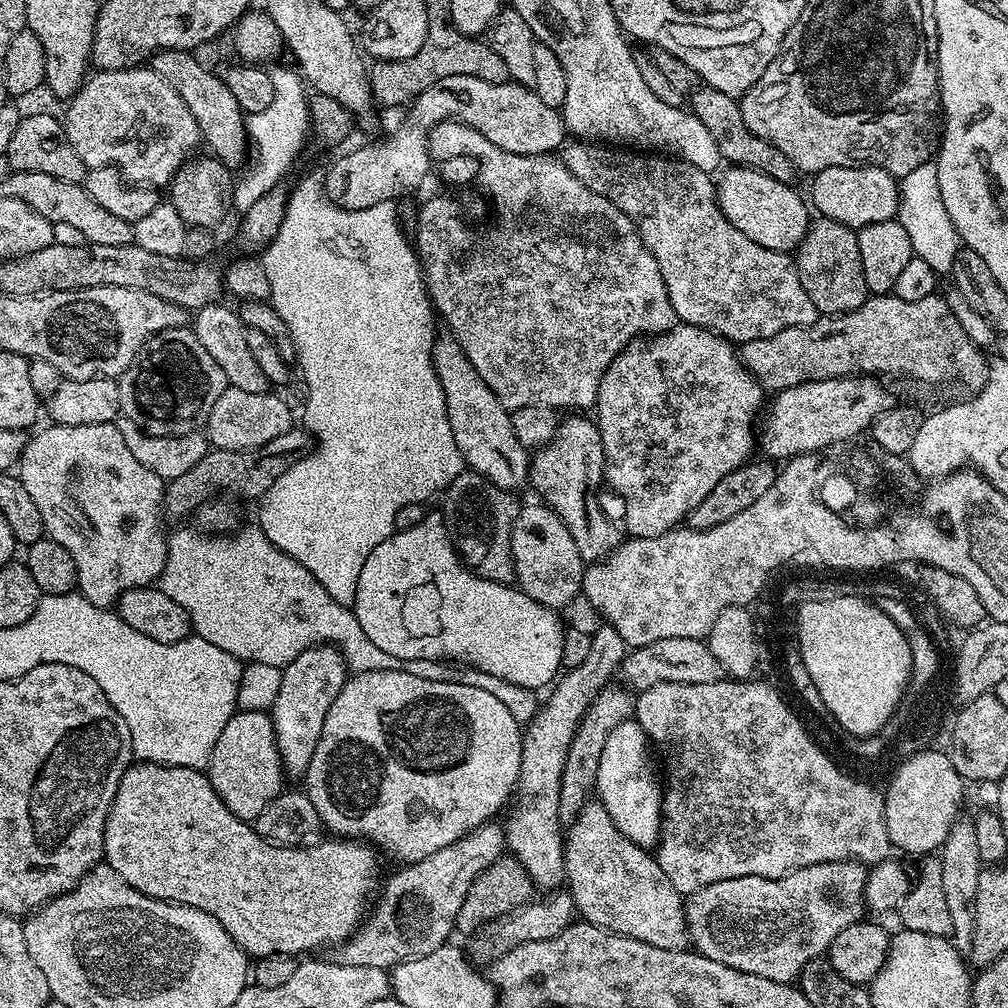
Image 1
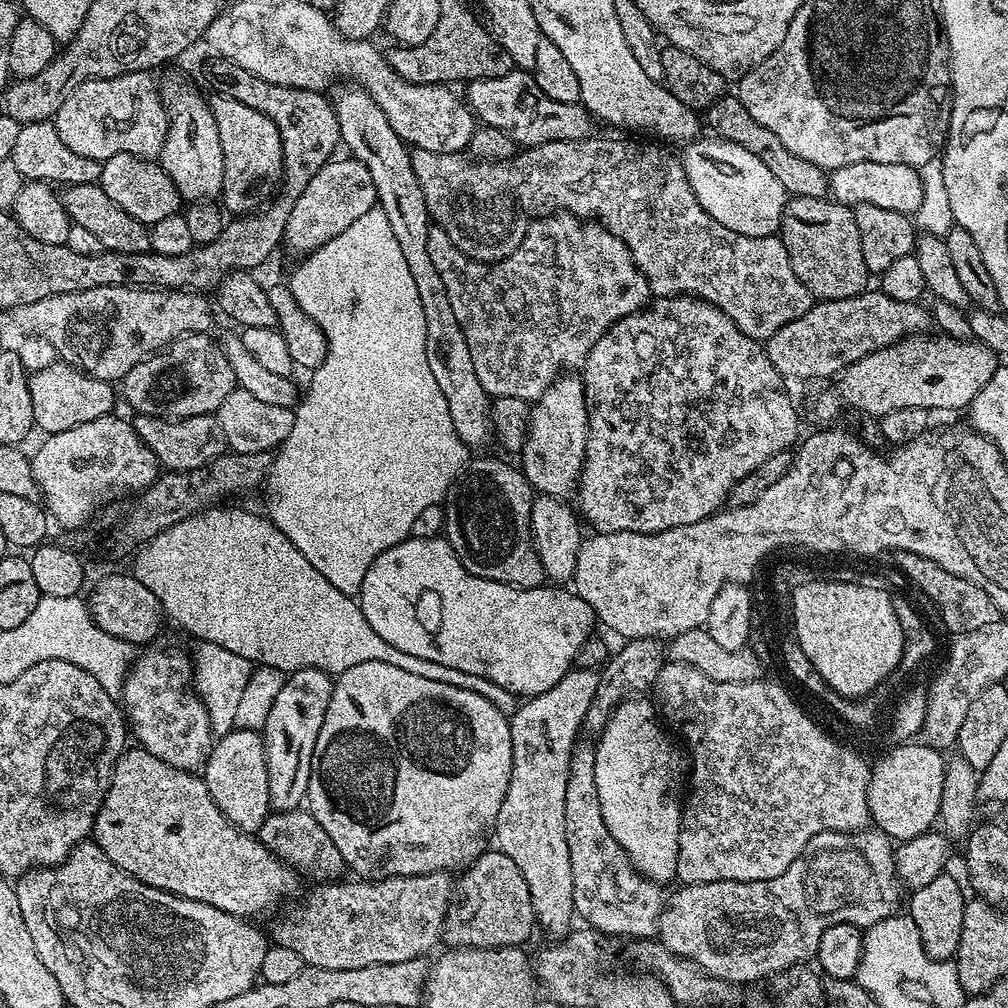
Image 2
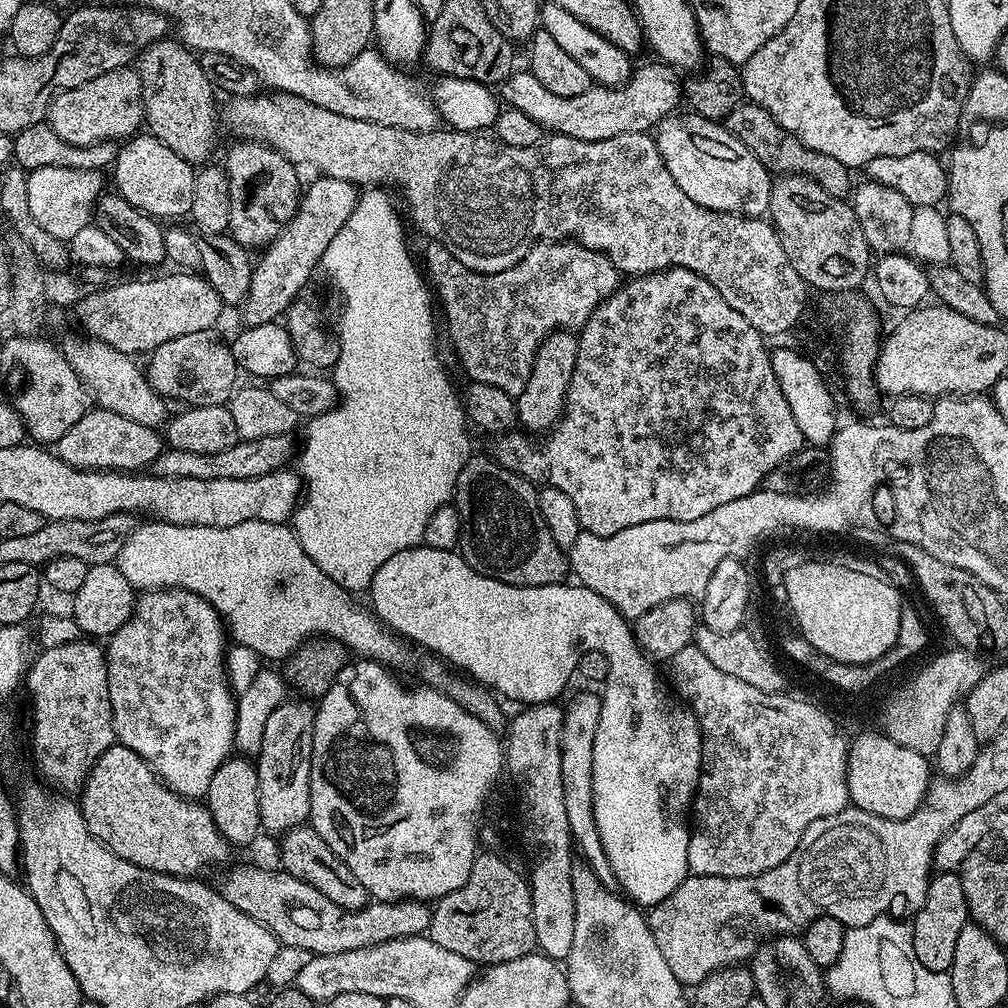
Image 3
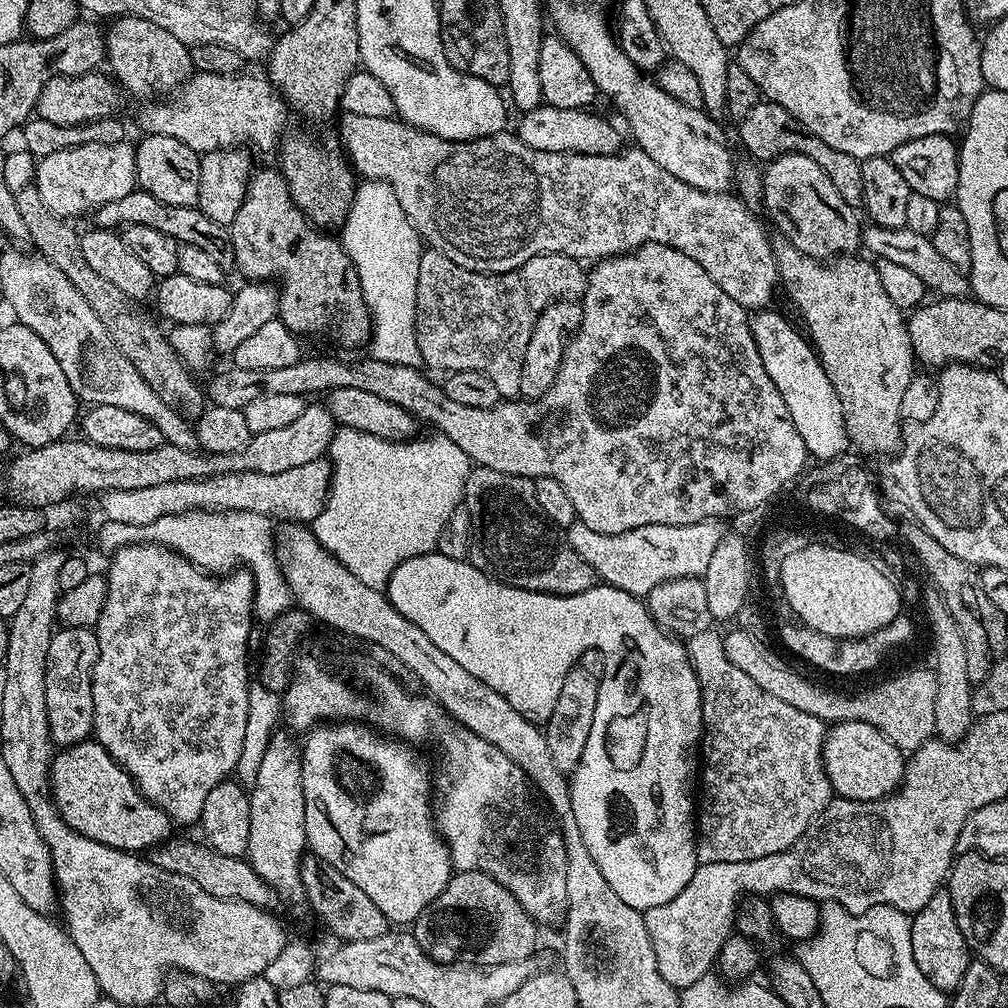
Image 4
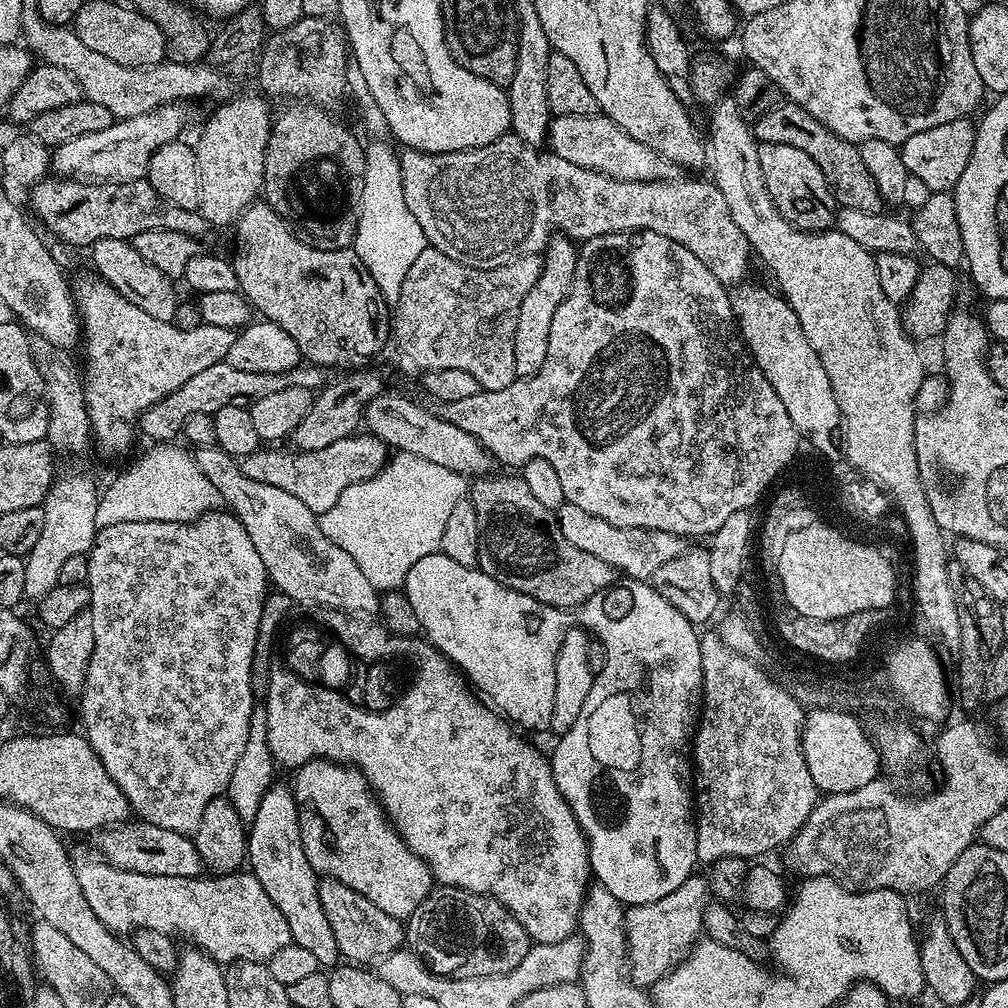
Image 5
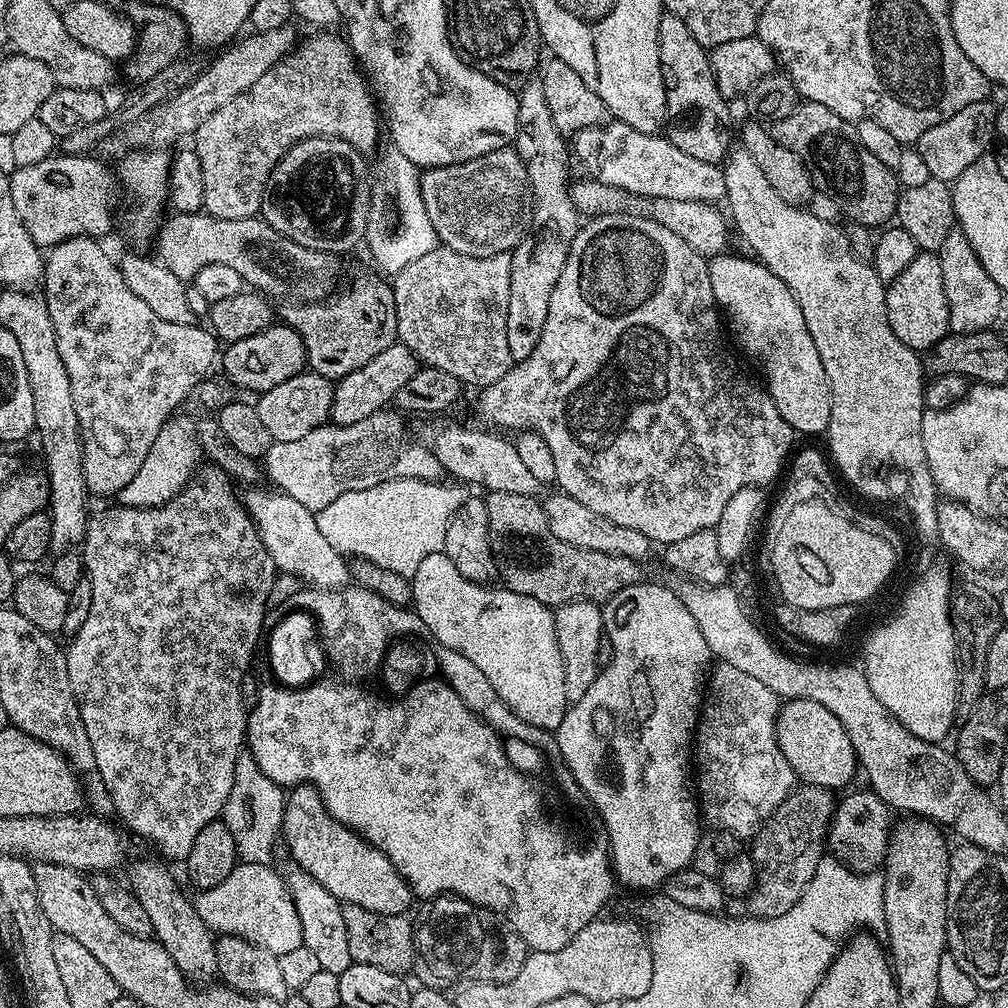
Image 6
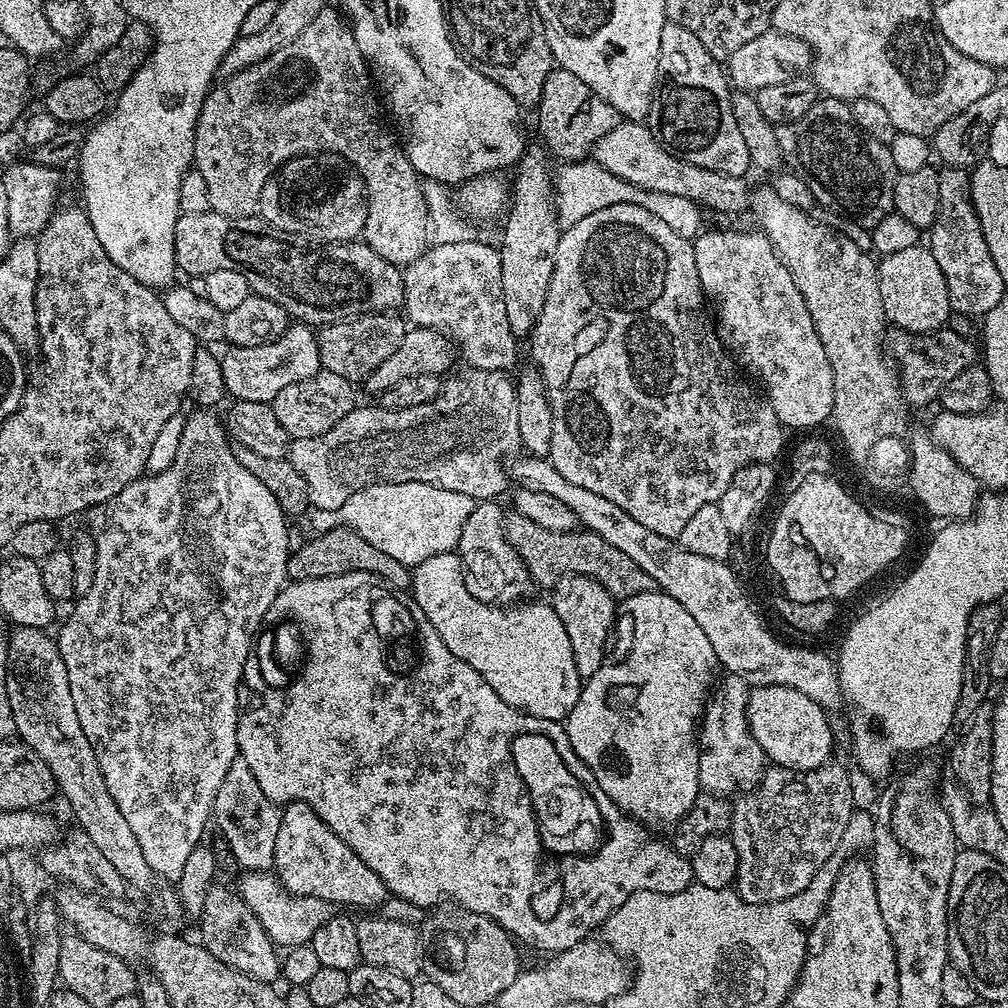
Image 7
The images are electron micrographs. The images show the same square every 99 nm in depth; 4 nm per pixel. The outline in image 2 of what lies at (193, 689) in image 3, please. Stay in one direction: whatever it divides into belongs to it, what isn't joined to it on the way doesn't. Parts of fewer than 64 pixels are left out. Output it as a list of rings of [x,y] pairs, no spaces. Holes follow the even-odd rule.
[[[148,646],[135,657],[124,680],[122,708],[130,725],[135,743],[154,758],[170,762],[170,766],[187,772],[203,769],[212,753],[214,733],[208,707],[190,690],[194,680],[194,664],[184,652],[176,648]]]

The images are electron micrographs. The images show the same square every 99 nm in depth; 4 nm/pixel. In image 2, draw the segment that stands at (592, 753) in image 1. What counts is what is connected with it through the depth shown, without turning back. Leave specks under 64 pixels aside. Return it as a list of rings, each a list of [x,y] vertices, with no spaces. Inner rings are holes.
[[[655,635],[643,636],[637,640],[621,643],[621,648],[611,653],[608,663],[599,669],[600,681],[598,690],[594,693],[594,702],[590,702],[590,710],[586,710],[583,731],[598,734],[612,717],[612,711],[623,700],[639,697],[655,685],[658,670],[666,663],[665,645]],[[657,640],[657,641],[656,641]]]

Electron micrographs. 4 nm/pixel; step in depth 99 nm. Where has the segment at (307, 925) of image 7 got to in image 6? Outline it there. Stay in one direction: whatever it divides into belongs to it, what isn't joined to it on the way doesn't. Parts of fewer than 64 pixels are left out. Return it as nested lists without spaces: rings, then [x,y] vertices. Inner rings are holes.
[[[237,863],[230,875],[218,886],[197,891],[194,903],[198,918],[206,922],[212,933],[220,936],[240,936],[257,944],[270,954],[281,956],[302,946],[302,922],[298,922],[298,910],[292,901],[285,877],[275,872],[272,864]]]

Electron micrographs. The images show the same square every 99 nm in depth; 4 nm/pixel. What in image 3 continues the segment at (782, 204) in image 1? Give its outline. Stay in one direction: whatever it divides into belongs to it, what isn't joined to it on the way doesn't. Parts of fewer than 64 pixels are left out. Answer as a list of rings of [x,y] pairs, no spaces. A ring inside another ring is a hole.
[[[695,114],[680,115],[666,117],[654,129],[654,139],[662,154],[662,162],[666,162],[666,170],[674,174],[674,182],[678,182],[678,186],[682,186],[687,196],[698,202],[698,206],[706,206],[715,212],[730,212],[753,218],[763,217],[770,206],[770,194],[774,183],[768,168],[762,166],[762,162],[758,162],[758,158],[754,158],[754,154],[746,150],[746,146],[742,146],[742,142],[738,142],[736,136],[727,132],[723,123],[707,120]]]

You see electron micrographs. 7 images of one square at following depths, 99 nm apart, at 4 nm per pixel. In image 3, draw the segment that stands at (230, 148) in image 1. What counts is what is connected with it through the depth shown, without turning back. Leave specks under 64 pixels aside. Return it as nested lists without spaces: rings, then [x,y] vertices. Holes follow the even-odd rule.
[[[243,138],[237,139],[235,143],[228,157],[222,161],[230,190],[228,232],[243,248],[263,250],[275,242],[285,224],[296,217],[296,207],[302,195],[302,183],[296,173],[299,171],[297,165],[269,144]]]

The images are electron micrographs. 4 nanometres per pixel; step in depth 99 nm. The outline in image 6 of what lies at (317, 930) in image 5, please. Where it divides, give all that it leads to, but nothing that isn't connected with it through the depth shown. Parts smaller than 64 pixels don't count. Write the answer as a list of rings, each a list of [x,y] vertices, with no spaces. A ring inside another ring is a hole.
[[[292,866],[289,869],[289,872],[286,872],[286,883],[298,910],[298,922],[302,922],[302,942],[306,950],[311,950],[318,957],[318,966],[322,970],[340,977],[354,963],[346,935],[346,922],[342,919],[344,905],[334,898],[334,894],[330,894],[330,890],[326,890],[326,886],[318,886],[318,882],[314,882],[310,874],[306,874],[301,868]]]

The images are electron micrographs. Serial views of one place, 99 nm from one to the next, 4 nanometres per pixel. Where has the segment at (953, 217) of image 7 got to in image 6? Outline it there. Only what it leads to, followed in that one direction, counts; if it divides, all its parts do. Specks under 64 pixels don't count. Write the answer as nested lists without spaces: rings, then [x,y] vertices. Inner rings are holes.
[[[954,230],[946,234],[946,242],[942,242],[938,253],[942,266],[943,285],[946,290],[946,302],[949,304],[949,326],[955,335],[987,332],[1000,316],[1000,307],[1006,300],[998,282],[986,274],[982,262],[978,262],[978,254],[974,254],[974,246],[966,238],[966,234]]]

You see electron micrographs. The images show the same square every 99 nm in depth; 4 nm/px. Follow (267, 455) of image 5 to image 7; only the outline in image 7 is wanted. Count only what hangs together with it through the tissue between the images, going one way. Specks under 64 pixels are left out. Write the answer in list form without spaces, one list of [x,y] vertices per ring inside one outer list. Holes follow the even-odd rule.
[[[468,368],[463,371],[458,373],[453,380],[445,379],[443,381],[438,398],[434,398],[434,402],[422,402],[422,406],[410,406],[406,410],[394,410],[393,412],[388,411],[383,406],[375,406],[376,408],[357,406],[353,408],[350,414],[346,414],[346,418],[342,418],[342,422],[338,422],[338,426],[326,430],[326,434],[322,434],[318,438],[292,440],[288,446],[286,459],[292,463],[294,470],[298,470],[298,474],[302,474],[302,478],[306,478],[309,505],[312,508],[334,510],[338,506],[342,506],[342,502],[346,502],[346,498],[350,498],[350,494],[358,494],[358,490],[362,490],[366,486],[371,484],[397,484],[398,482],[422,482],[426,486],[438,486],[442,490],[454,490],[458,494],[466,494],[470,499],[477,502],[500,498],[500,495],[507,488],[510,488],[510,477],[502,465],[520,448],[516,386],[513,377],[508,372],[478,370],[477,368]]]

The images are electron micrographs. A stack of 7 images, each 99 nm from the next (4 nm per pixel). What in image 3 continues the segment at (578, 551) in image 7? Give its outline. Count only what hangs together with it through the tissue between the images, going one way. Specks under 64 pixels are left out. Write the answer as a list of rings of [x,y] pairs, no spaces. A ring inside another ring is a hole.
[[[476,454],[466,461],[458,474],[454,507],[460,516],[458,551],[475,572],[481,572],[483,576],[489,576],[498,582],[513,584],[519,588],[563,584],[569,579],[570,565],[565,549],[554,542],[540,513],[540,507],[536,501],[537,495],[537,485],[516,472],[511,472],[509,468],[503,468],[496,463],[495,459],[488,457],[487,460],[486,457]]]

